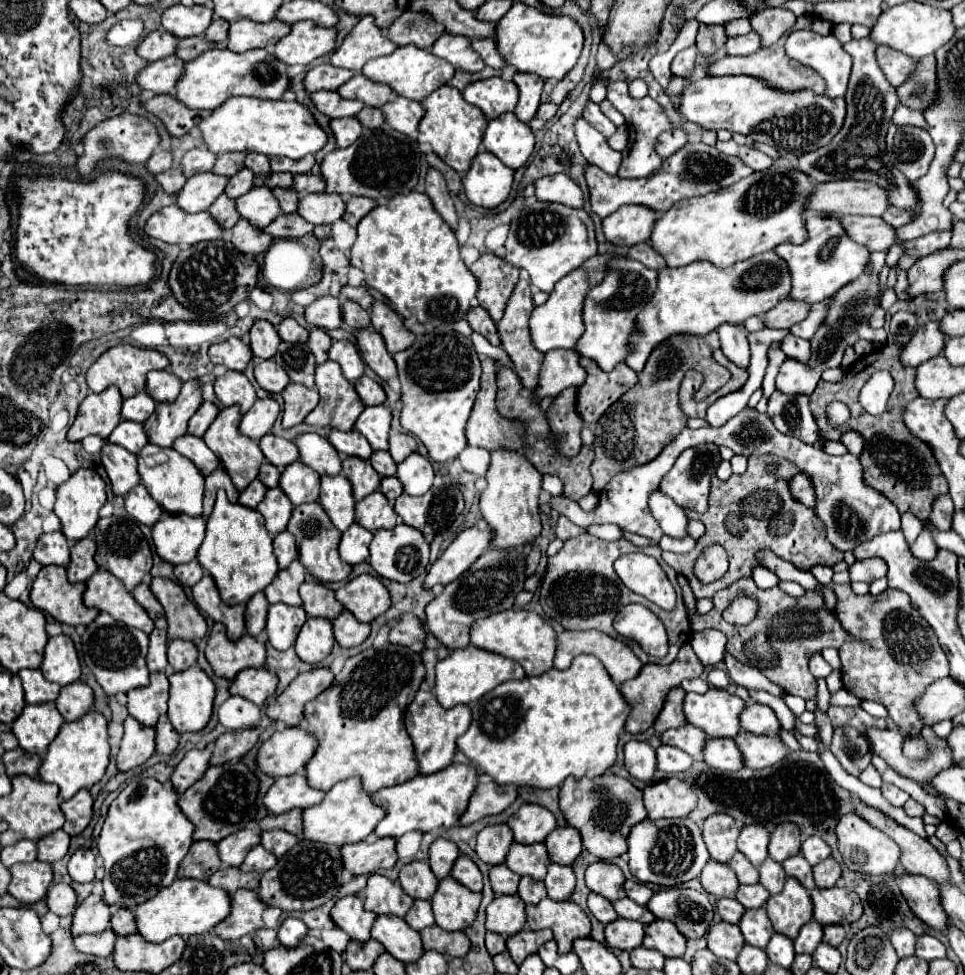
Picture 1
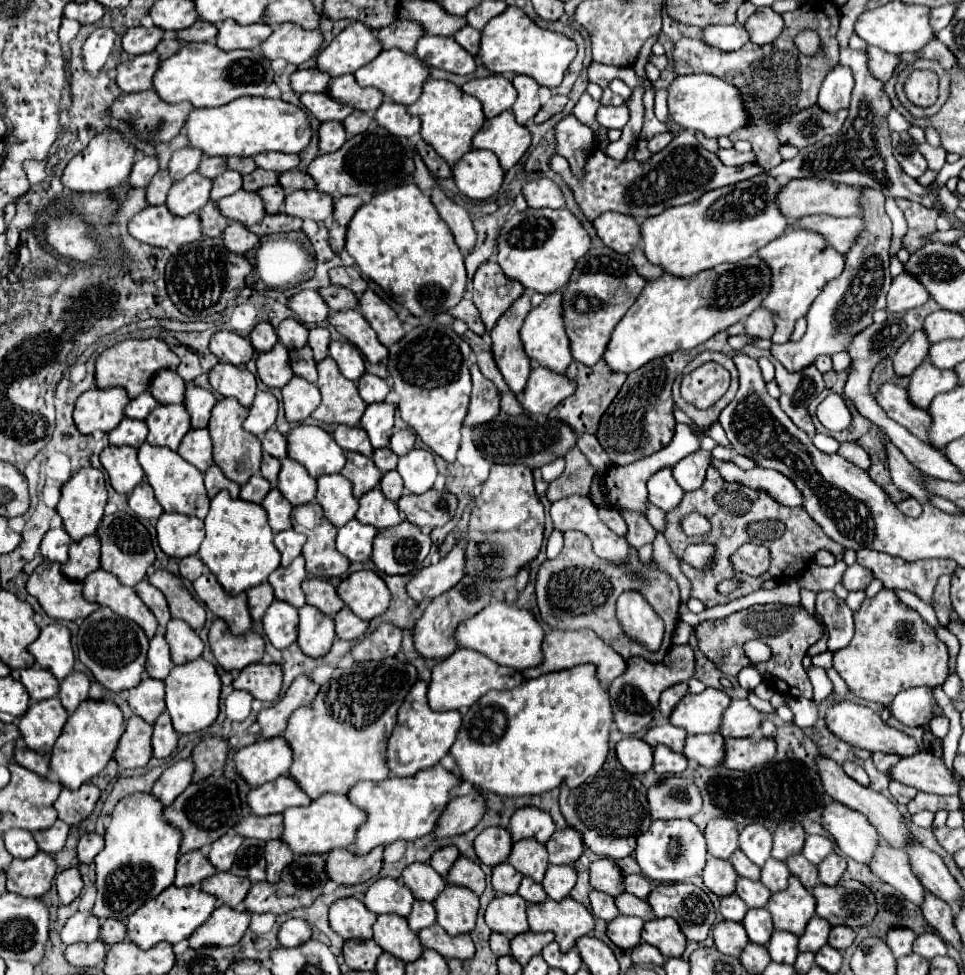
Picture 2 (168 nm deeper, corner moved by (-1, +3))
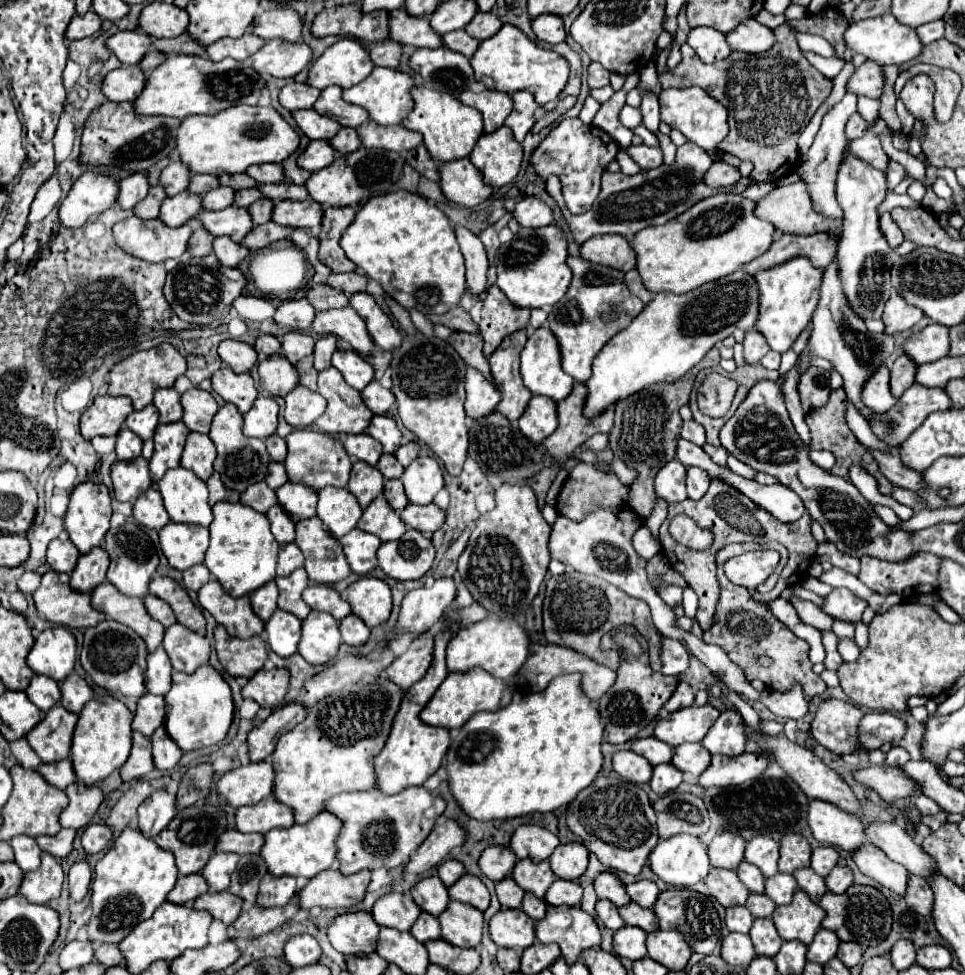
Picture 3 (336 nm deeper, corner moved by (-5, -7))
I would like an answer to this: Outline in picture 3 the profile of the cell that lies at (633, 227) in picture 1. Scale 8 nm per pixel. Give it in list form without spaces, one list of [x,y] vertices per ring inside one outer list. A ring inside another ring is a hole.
[[[600,234],[592,236],[580,246],[582,258],[604,264],[604,266],[614,266],[616,270],[632,270],[636,266],[636,254],[630,242],[618,234]]]

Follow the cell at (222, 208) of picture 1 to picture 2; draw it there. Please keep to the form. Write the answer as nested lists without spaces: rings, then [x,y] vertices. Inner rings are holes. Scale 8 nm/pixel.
[[[208,202],[202,210],[200,210],[200,222],[202,222],[202,234],[216,238],[222,234],[222,228],[226,228],[228,220],[218,212],[218,208],[214,208],[214,202]]]

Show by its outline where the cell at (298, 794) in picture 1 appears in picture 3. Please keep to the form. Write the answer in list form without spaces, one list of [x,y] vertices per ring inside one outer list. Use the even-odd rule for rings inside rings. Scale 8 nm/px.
[[[274,796],[254,804],[242,806],[236,812],[236,830],[266,834],[272,828],[286,828],[294,824],[294,810],[284,806]]]

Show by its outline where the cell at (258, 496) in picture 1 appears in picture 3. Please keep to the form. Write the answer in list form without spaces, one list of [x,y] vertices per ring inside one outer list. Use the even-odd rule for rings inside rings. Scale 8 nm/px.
[[[258,482],[256,486],[250,486],[242,496],[240,496],[240,502],[246,504],[246,506],[252,506],[256,512],[260,514],[266,514],[266,510],[274,504],[278,504],[276,500],[276,492],[270,490],[266,486],[266,482]]]

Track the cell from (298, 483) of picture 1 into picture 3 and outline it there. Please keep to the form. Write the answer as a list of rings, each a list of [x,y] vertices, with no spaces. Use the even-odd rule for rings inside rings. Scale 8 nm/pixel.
[[[286,482],[276,490],[276,496],[278,496],[278,504],[290,514],[294,522],[316,516],[316,502],[318,502],[316,490],[302,484]]]

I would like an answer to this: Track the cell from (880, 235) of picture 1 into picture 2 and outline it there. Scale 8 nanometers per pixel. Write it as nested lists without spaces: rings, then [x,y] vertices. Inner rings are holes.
[[[804,216],[796,224],[798,228],[806,228],[812,232],[818,232],[824,236],[824,240],[836,250],[836,252],[848,252],[852,242],[858,238],[858,234],[864,228],[862,218],[836,218],[836,216]]]

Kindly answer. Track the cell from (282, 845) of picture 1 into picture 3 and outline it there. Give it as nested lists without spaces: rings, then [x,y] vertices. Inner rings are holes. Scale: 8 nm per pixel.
[[[266,874],[260,882],[260,892],[258,892],[258,902],[260,906],[286,906],[290,898],[298,892],[298,880],[296,878],[276,878],[272,874]]]

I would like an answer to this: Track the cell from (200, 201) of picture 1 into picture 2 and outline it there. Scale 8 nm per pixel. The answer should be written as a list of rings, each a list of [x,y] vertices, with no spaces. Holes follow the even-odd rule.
[[[194,172],[184,180],[172,184],[166,206],[174,216],[188,216],[192,212],[198,212],[210,200],[210,188],[212,180]]]

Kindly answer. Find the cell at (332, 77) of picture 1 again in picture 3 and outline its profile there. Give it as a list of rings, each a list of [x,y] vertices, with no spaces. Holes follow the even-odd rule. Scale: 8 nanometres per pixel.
[[[288,84],[282,88],[280,92],[280,104],[284,108],[288,108],[290,112],[292,110],[298,110],[298,108],[312,108],[314,102],[318,100],[320,96],[320,90],[310,86],[310,84]]]

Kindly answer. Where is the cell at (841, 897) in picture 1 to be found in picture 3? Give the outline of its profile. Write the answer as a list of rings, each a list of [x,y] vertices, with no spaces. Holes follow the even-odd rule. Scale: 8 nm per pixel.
[[[854,884],[844,894],[826,892],[818,904],[826,910],[826,918],[822,922],[822,928],[836,932],[836,936],[840,940],[852,940],[852,942],[858,942],[864,946],[874,946],[878,942],[882,942],[890,932],[892,910],[890,910],[888,900],[876,888]],[[830,920],[832,920],[832,924],[828,924]]]

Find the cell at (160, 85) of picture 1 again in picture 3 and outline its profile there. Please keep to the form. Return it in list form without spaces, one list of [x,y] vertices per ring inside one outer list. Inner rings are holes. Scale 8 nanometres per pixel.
[[[124,66],[106,74],[102,92],[112,102],[126,102],[136,100],[142,88],[146,86],[146,76],[140,66]]]

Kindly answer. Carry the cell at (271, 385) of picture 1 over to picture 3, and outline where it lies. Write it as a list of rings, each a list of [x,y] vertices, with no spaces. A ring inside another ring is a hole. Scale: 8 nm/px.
[[[284,354],[264,358],[258,364],[260,386],[272,396],[286,396],[298,384],[298,372]]]

